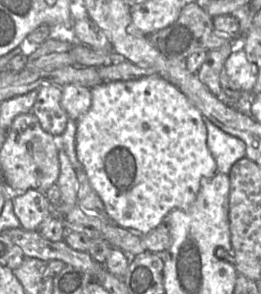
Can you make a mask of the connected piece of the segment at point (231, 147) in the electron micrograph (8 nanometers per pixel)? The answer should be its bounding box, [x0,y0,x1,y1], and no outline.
[204,120,245,175]

